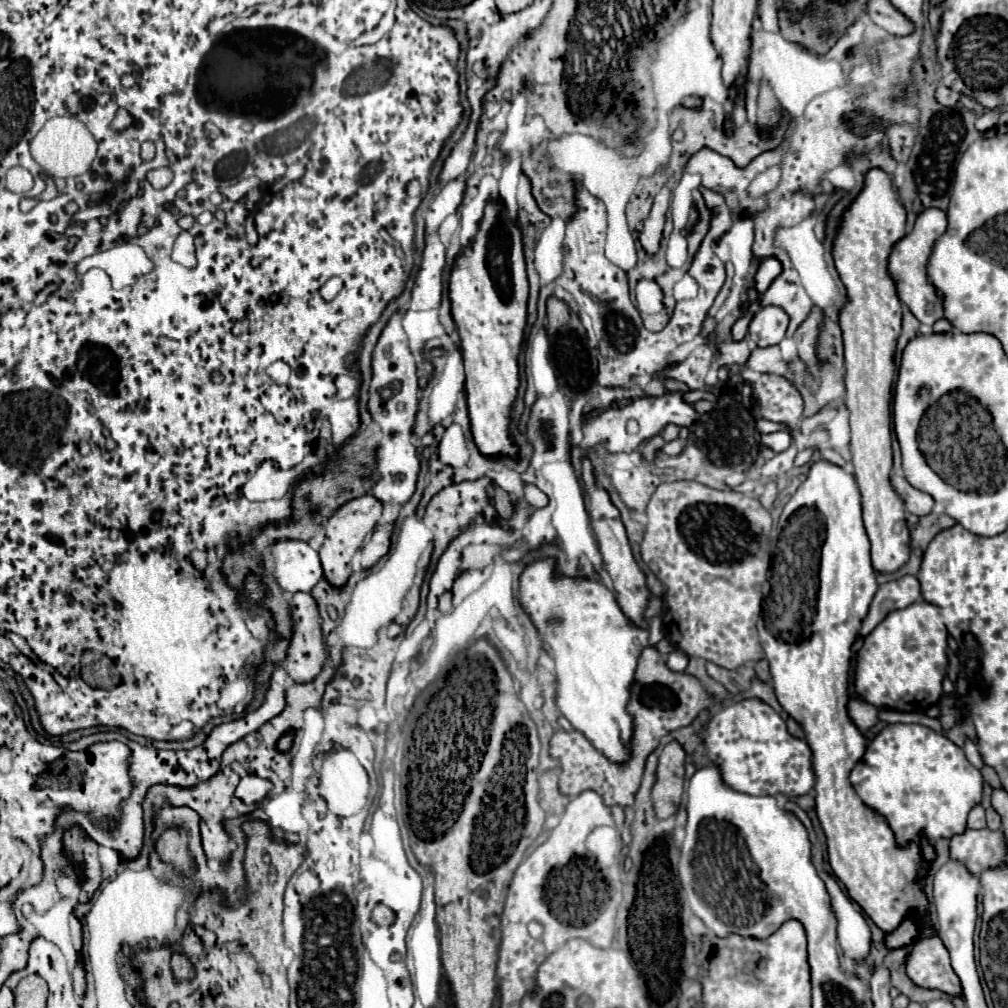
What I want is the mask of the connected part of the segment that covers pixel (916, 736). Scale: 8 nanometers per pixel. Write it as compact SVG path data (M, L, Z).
M892 723L886 725L866 747L862 759L854 765L850 773L850 783L856 795L870 807L874 813L880 813L890 829L896 835L896 843L906 847L910 841L920 841L926 837L934 843L940 837L954 837L966 831L966 819L972 807L980 805L984 779L980 771L966 759L962 747L954 745L942 733L936 733L918 723Z

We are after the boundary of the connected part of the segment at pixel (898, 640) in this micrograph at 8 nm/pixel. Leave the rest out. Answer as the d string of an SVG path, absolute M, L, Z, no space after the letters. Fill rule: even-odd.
M916 601L904 609L888 613L888 617L864 637L862 649L856 655L854 689L862 701L876 709L888 707L902 713L926 713L942 697L942 681L948 665L948 631L942 619L942 609ZM906 641L916 641L916 647L906 647Z

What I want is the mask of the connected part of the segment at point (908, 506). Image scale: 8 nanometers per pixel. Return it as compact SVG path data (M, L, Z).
M892 475L892 477L890 477L890 483L892 483L894 491L900 495L906 511L910 511L910 513L914 513L914 515L918 515L918 517L928 515L928 513L932 511L934 499L932 499L928 493L914 489L914 487L912 487L904 477L900 477L900 475Z

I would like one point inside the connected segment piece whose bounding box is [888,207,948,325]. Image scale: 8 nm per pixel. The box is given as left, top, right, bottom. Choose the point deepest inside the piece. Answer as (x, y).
(907, 263)

